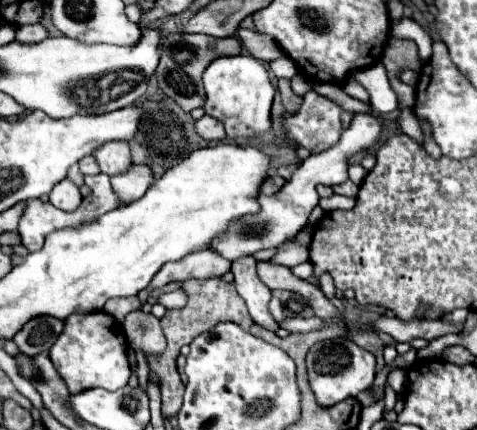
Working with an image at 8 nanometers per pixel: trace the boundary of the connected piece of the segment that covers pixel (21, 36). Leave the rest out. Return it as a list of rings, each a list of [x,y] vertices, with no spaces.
[[[30,24],[30,26],[22,26],[16,32],[16,40],[20,42],[42,42],[48,38],[48,30],[42,24]]]

